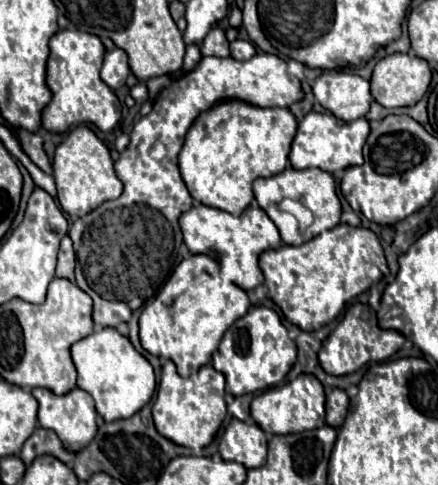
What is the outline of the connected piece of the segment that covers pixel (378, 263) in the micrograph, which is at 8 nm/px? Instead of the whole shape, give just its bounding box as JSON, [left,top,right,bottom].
[260,223,390,331]

